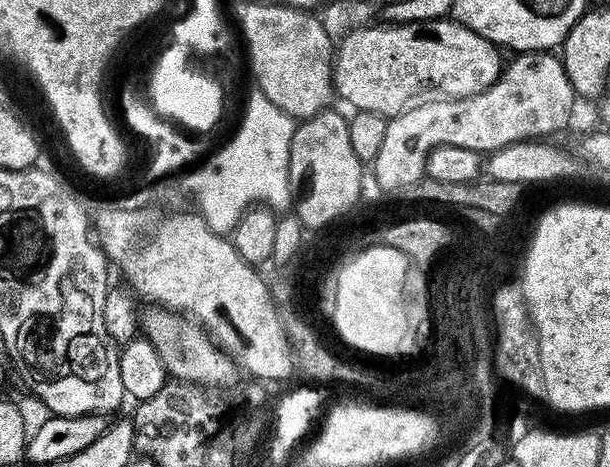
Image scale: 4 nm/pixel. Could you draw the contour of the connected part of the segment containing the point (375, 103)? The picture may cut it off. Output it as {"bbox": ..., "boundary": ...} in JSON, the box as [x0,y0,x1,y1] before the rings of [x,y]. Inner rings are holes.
{"bbox":[333,17,503,120],"boundary":[[[448,17],[437,18],[430,22],[411,22],[405,25],[388,25],[388,24],[370,24],[359,27],[358,30],[351,31],[344,39],[342,39],[335,50],[333,59],[333,84],[335,94],[338,99],[342,98],[345,102],[350,102],[353,105],[354,111],[366,110],[367,112],[375,112],[381,114],[387,120],[394,118],[397,114],[402,114],[414,105],[422,96],[429,96],[433,90],[433,86],[438,91],[436,92],[443,98],[470,98],[479,92],[487,89],[494,80],[499,77],[503,69],[503,58],[501,62],[502,51],[494,46],[491,40],[487,40],[483,36],[479,36],[479,32],[471,32],[471,28],[461,25],[460,22],[450,20]]]}

